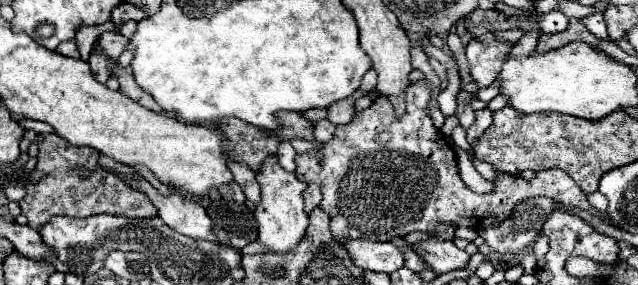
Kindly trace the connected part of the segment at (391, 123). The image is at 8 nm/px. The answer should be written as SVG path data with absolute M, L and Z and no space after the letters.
M428 81L408 85L404 117L398 119L392 113L388 99L376 99L368 109L356 111L350 123L338 125L334 137L318 151L296 153L296 177L304 183L312 181L320 185L320 209L328 213L330 231L336 241L344 241L344 237L390 241L420 231L420 227L440 223L484 231L506 221L518 201L536 195L552 197L566 207L578 207L610 223L610 217L598 213L588 203L582 189L560 169L540 171L530 181L508 173L496 173L490 193L478 195L470 191L460 179L456 153L426 113L428 101Z

